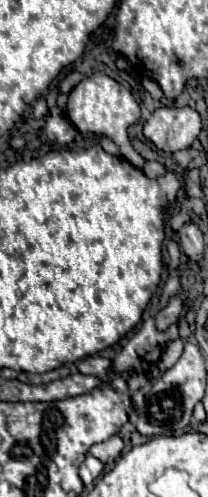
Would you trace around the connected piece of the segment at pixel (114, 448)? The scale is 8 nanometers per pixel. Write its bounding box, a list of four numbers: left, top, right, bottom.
[89,435,123,465]

